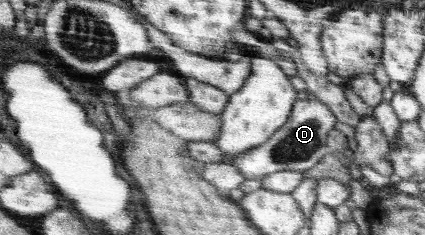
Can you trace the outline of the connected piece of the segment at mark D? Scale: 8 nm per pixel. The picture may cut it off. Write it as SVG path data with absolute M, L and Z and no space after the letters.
M319 99L297 100L292 107L291 117L267 142L245 154L239 154L232 164L246 179L261 179L277 171L304 172L330 153L327 139L336 122L331 108Z

